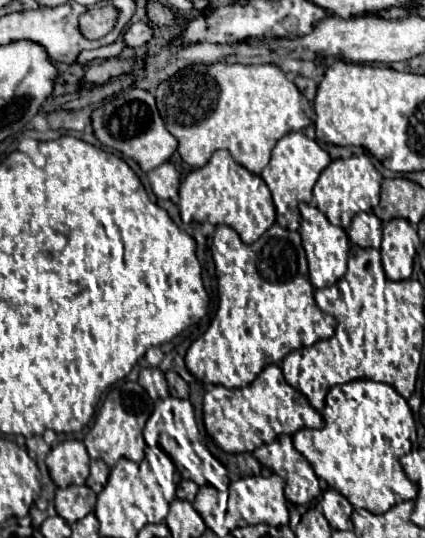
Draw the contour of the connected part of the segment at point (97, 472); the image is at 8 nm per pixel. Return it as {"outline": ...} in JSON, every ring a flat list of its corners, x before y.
{"outline":[[91,460,91,474,87,478,87,486,93,490,93,492,101,492,103,486,107,484,107,478,109,478,109,472,111,468,103,462,103,460]]}

